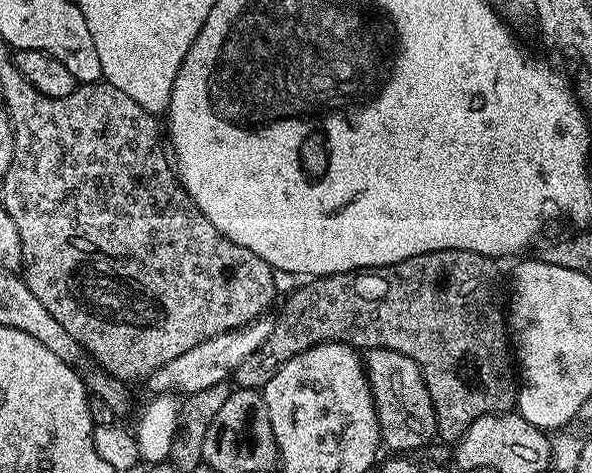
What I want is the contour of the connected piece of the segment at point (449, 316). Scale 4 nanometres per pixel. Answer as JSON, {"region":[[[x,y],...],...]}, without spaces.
{"region":[[[437,250],[412,256],[395,266],[311,277],[307,286],[299,285],[283,301],[287,302],[274,318],[273,332],[262,347],[244,360],[236,378],[245,389],[258,390],[292,356],[325,342],[349,342],[355,348],[400,352],[411,358],[424,376],[436,412],[437,437],[446,444],[457,443],[477,418],[509,411],[516,402],[516,366],[508,341],[508,314],[504,309],[504,290],[502,294],[498,283],[498,266],[495,259],[476,252]]]}

